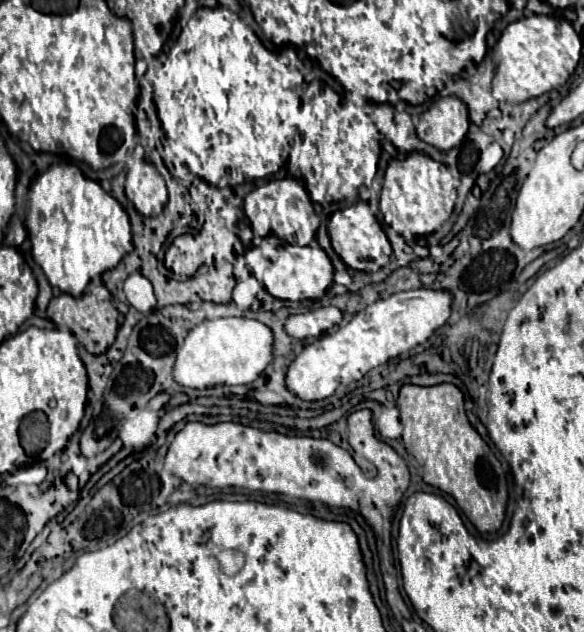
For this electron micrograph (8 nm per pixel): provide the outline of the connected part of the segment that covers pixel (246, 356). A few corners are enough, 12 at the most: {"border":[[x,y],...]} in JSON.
{"border":[[249,318],[189,330],[173,376],[185,388],[249,384],[275,336]]}

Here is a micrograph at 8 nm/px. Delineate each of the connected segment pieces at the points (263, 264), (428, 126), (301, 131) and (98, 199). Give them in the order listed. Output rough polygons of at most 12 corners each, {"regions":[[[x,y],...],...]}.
{"regions":[[[275,234],[249,248],[251,274],[279,300],[321,298],[325,250]],[[455,96],[419,116],[419,138],[443,152],[469,130],[467,106]],[[303,80],[285,174],[325,208],[377,172],[373,120]],[[75,164],[28,193],[17,248],[60,294],[133,250],[125,208]]]}

